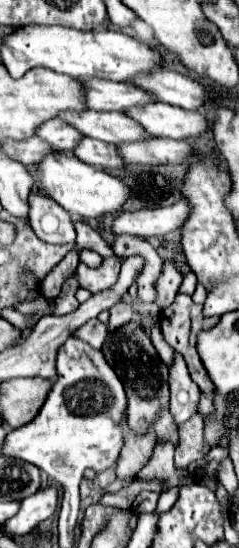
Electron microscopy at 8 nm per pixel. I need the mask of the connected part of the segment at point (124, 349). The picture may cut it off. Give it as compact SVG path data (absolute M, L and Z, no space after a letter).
M132 320L106 338L102 352L108 360L108 364L114 368L114 372L118 374L118 378L124 384L126 398L128 398L128 410L126 410L128 424L136 426L138 432L148 432L152 428L158 408L162 408L162 404L168 404L166 366L160 362L154 346L150 342L150 336L146 336L146 332L140 328L138 320Z

